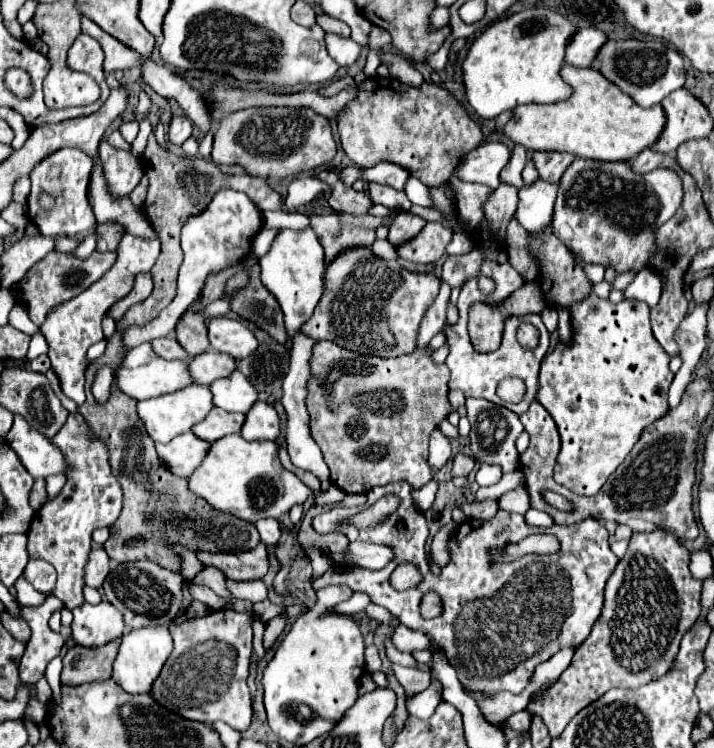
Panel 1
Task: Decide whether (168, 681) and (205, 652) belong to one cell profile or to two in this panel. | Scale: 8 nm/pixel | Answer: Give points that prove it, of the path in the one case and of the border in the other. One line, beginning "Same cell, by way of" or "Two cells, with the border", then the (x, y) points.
Same cell, by way of (185, 663)

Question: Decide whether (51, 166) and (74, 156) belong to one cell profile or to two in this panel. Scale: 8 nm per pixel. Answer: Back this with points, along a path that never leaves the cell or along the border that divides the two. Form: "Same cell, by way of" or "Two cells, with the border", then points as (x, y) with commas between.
Same cell, by way of (61, 156)

